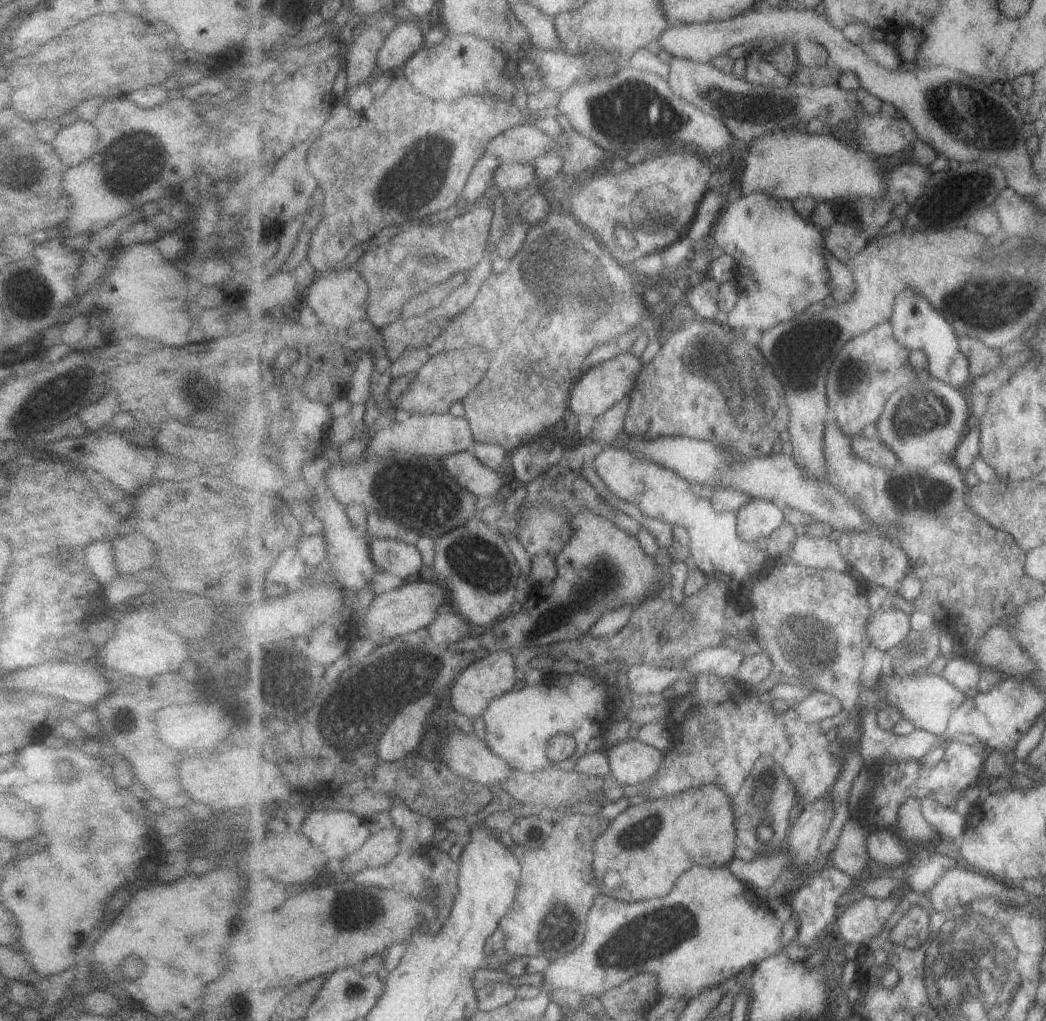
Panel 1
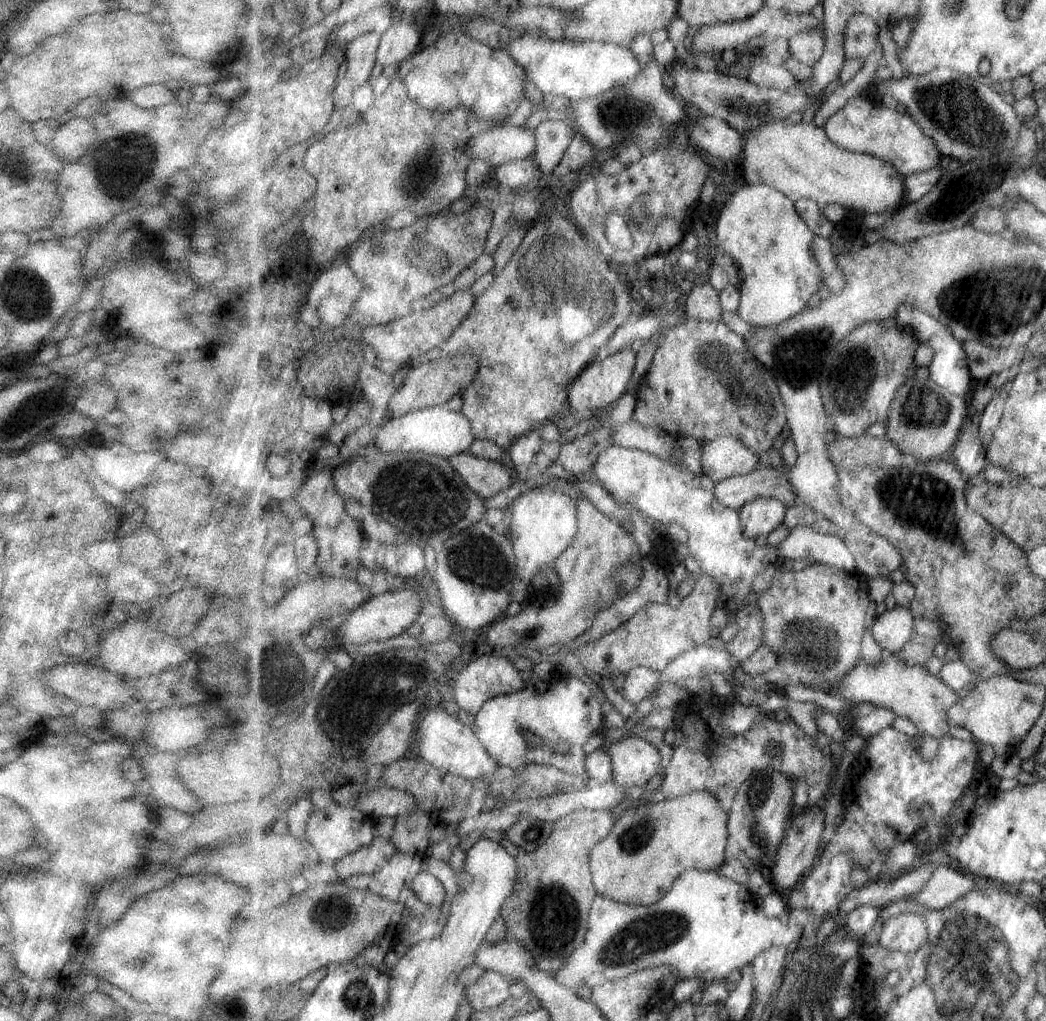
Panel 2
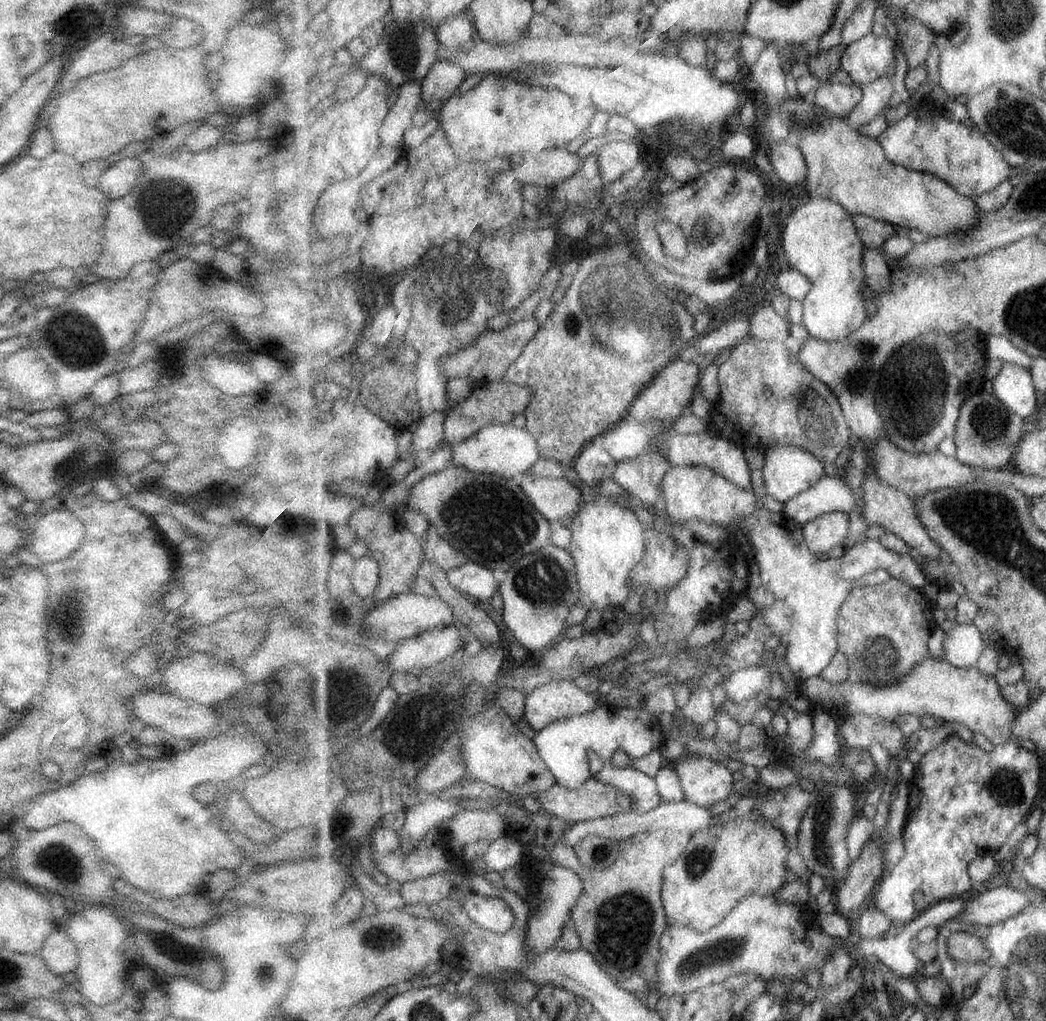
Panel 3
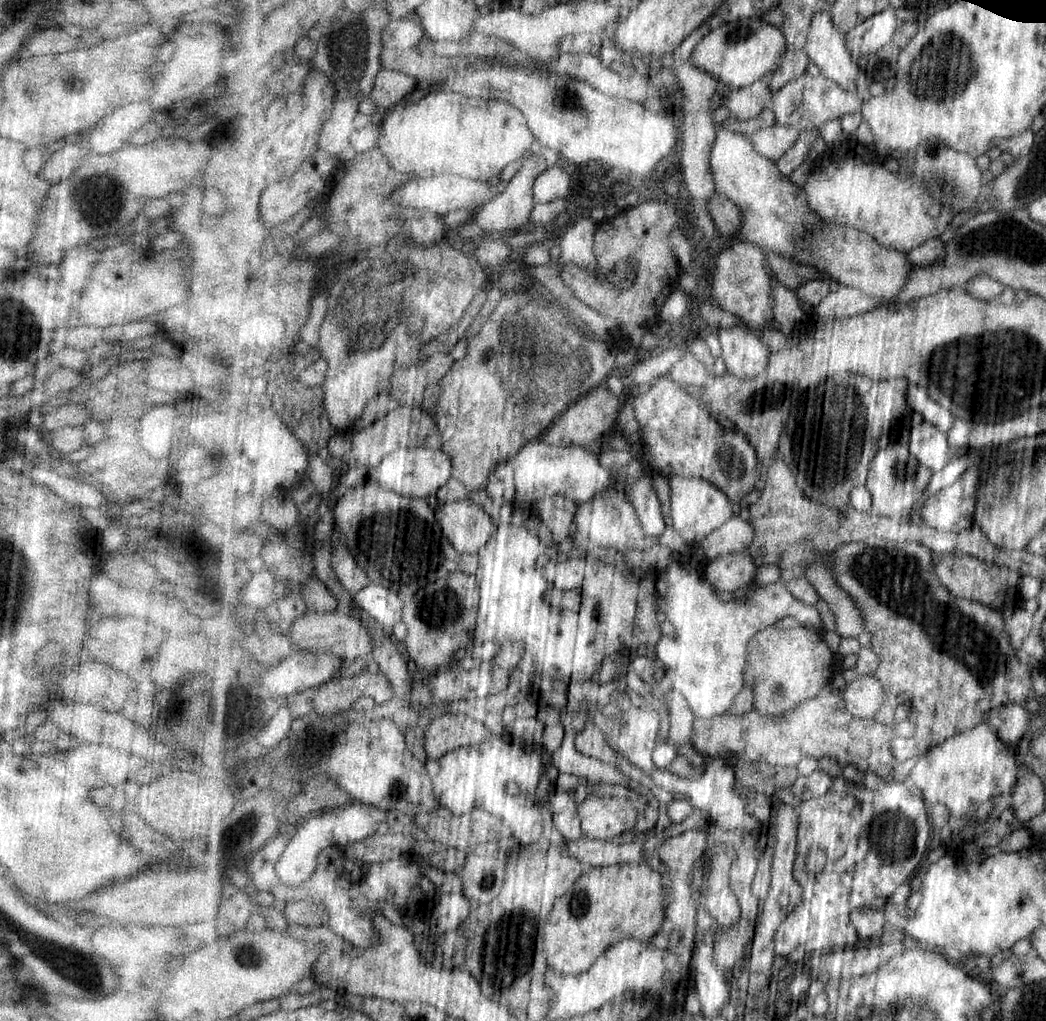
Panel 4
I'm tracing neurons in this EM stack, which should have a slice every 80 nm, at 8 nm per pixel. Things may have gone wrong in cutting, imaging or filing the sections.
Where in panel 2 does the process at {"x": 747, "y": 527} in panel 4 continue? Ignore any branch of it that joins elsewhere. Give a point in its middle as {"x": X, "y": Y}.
{"x": 738, "y": 491}

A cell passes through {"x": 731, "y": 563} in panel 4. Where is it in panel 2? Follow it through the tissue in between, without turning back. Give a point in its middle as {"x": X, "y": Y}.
{"x": 759, "y": 519}

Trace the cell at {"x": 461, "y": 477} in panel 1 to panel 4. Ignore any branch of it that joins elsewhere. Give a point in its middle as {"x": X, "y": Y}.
{"x": 467, "y": 528}

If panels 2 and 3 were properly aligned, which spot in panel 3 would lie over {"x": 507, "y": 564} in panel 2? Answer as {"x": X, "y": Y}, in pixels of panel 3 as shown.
{"x": 573, "y": 584}

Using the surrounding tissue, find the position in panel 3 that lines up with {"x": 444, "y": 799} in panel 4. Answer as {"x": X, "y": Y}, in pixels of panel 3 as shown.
{"x": 551, "y": 773}

